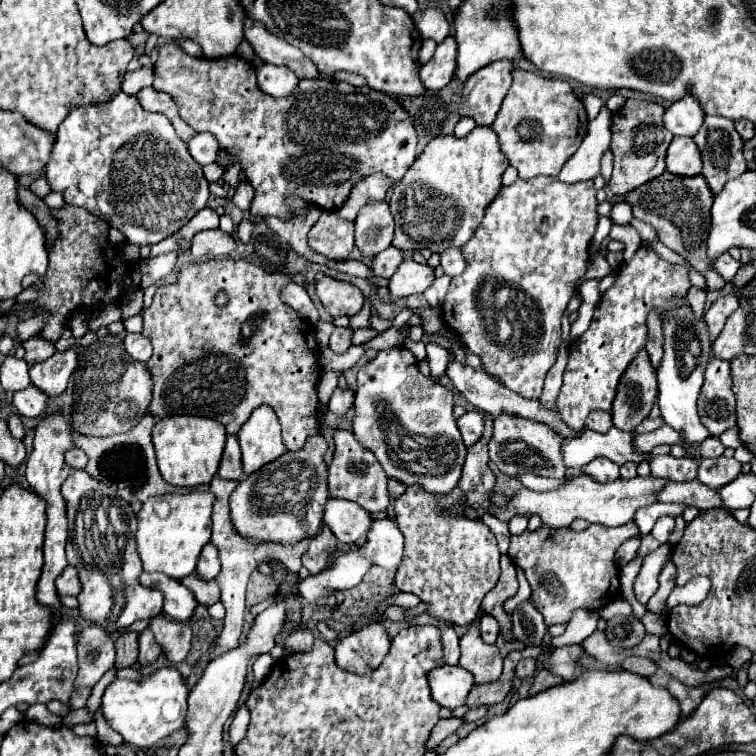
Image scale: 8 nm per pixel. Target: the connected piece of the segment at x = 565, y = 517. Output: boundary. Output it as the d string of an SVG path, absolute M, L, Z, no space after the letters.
M581 475L581 477L573 477L571 481L567 481L565 487L557 489L557 491L547 491L547 493L537 493L531 489L521 489L505 509L491 509L491 513L501 519L501 521L509 521L515 513L521 513L525 517L537 513L541 515L541 521L551 525L551 527L569 527L573 519L585 519L589 523L601 523L607 527L619 527L625 525L629 521L633 521L633 515L647 507L657 503L659 497L659 489L663 489L669 481L667 479L659 479L659 477L633 477L633 479L615 479L609 483L599 483L595 479L591 479L589 475Z

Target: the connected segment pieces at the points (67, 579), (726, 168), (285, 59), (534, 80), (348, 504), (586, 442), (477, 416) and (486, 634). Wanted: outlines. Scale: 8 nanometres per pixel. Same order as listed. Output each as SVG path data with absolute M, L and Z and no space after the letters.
M67 565L63 569L63 573L57 577L55 581L55 587L57 587L57 593L63 597L63 595L79 595L79 589L83 587L81 581L79 581L79 573L75 567Z
M705 115L705 121L703 121L699 133L693 137L693 141L697 143L701 159L703 159L703 171L701 173L707 179L707 185L711 187L711 191L715 195L723 189L723 185L729 179L735 179L735 177L739 177L741 173L747 171L747 165L745 165L745 159L743 159L743 141L741 141L739 133L735 131L733 121L729 121L725 117Z
M245 13L243 35L245 35L245 41L251 43L253 51L257 53L257 57L261 61L273 63L273 65L285 65L299 79L317 79L319 77L319 71L315 69L315 65L303 53L299 53L299 49L295 49L281 37L267 33L265 25L255 21L253 17L249 17L249 13Z
M515 69L513 85L505 95L491 127L499 137L501 151L519 171L521 179L531 179L537 175L555 177L567 159L577 151L583 135L587 133L587 113L567 81L547 79Z
M329 499L325 505L323 523L335 533L341 543L355 543L367 537L373 525L371 513L367 513L359 503L345 499Z
M611 427L607 433L591 433L589 429L583 429L579 437L563 439L563 461L569 469L581 469L599 455L619 465L627 461L641 463L643 459L649 459L649 455L633 451L631 439L633 433L619 431L617 427Z
M473 409L473 411L467 411L465 415L461 415L457 419L457 427L461 431L461 437L463 437L463 443L467 447L475 445L481 435L483 435L483 413Z
M483 615L481 623L479 623L479 629L481 629L481 637L483 637L485 643L495 643L495 639L499 635L499 623L497 623L495 617Z

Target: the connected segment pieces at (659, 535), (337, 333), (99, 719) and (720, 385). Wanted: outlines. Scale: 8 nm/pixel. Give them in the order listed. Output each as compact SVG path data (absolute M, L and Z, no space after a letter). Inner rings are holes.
M659 517L651 535L659 541L659 543L667 543L669 541L669 535L673 533L673 525L675 525L675 519L673 517Z
M335 327L331 339L329 339L329 347L335 351L335 353L345 353L353 343L351 343L351 337L353 337L353 329L351 327Z
M95 711L95 725L97 725L97 739L101 743L107 743L107 745L121 745L123 743L123 737L119 733L115 733L115 729L111 729L107 725L107 721L103 721L103 713Z
M709 359L705 369L705 383L699 393L699 417L711 435L721 435L723 431L737 425L735 421L735 395L731 363L723 359Z

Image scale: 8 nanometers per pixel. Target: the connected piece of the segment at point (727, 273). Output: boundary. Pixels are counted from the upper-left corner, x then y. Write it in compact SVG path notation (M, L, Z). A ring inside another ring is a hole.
M723 253L723 255L719 255L717 259L715 259L715 271L725 279L725 281L731 281L733 277L735 277L735 273L739 271L739 267L741 267L741 263L737 261L737 259L733 259L729 253Z

